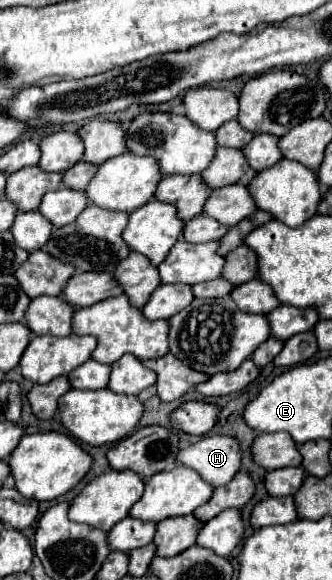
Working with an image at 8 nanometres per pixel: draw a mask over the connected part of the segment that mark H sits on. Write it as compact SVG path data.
M208 436L180 450L178 462L196 470L208 484L224 486L240 468L240 444L230 436Z

